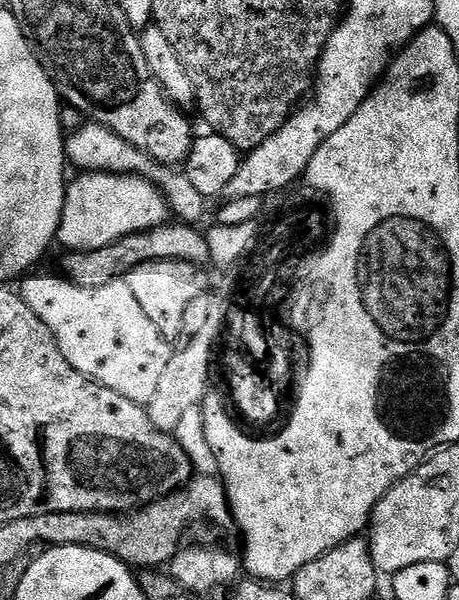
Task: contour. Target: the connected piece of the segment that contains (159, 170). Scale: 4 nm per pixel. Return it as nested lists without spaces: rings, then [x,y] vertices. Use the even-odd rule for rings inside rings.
[[[88,121],[87,126],[83,126],[76,132],[75,138],[68,137],[67,143],[67,161],[72,167],[75,166],[82,172],[102,172],[105,174],[133,174],[142,176],[148,182],[159,187],[164,198],[167,199],[167,205],[172,211],[177,213],[178,221],[184,224],[199,224],[203,218],[203,206],[205,200],[193,184],[189,184],[186,173],[172,168],[170,165],[160,165],[154,159],[144,154],[137,147],[131,146],[122,139],[117,132],[111,131],[105,126],[101,126],[95,121]]]

